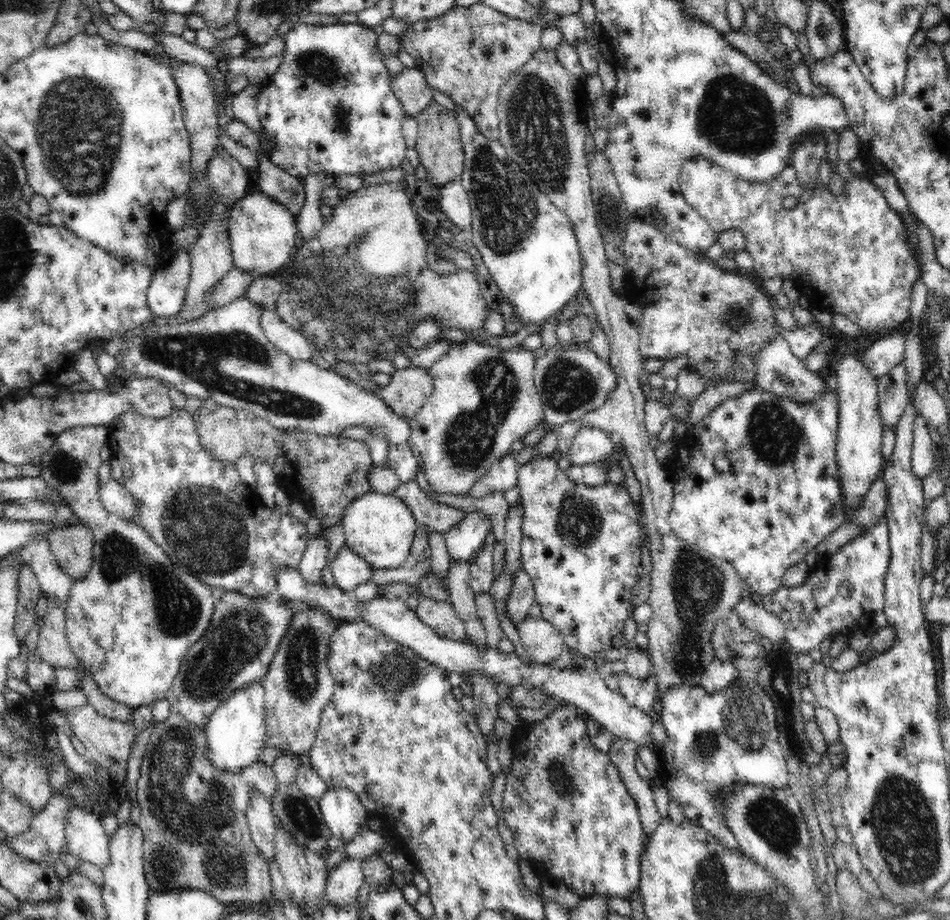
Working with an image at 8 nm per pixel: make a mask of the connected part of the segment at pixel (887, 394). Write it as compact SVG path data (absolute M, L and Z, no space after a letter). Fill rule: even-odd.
M900 361L878 379L879 412L884 430L892 428L896 432L896 426L906 412L909 404L907 376L906 365Z

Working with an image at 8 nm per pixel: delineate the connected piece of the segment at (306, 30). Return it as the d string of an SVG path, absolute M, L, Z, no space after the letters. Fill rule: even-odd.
M359 22L297 23L284 37L284 63L278 66L272 80L262 86L257 104L264 133L271 136L275 144L269 152L270 162L295 177L320 172L363 177L398 168L406 158L407 144L402 125L407 114L390 86L393 75L384 65L385 56L378 48L378 34Z

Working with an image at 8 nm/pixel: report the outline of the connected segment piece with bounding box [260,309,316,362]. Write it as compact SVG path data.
M263 309L260 314L260 325L268 340L276 345L278 350L296 360L308 362L316 352L308 337L286 324L275 309Z

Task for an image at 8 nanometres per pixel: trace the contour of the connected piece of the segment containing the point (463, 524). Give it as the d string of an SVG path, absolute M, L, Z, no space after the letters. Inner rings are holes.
M482 511L465 513L445 536L450 560L464 561L479 552L492 537L492 520Z

